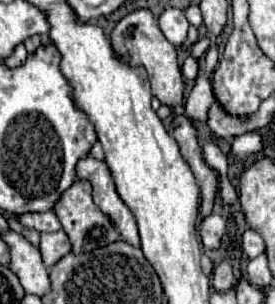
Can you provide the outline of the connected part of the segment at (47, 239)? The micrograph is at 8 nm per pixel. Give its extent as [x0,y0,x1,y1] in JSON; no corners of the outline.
[40,230,72,270]

